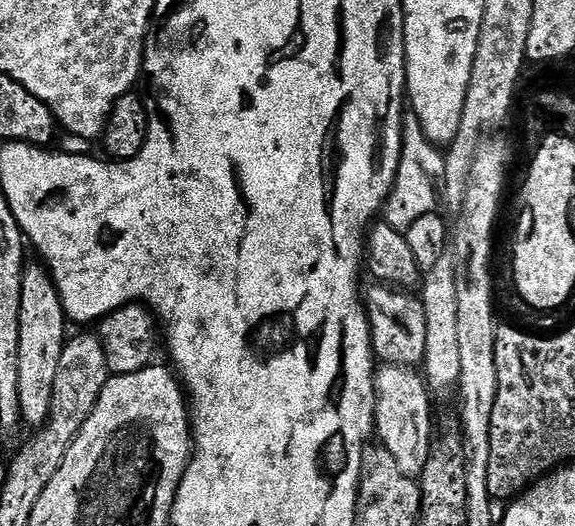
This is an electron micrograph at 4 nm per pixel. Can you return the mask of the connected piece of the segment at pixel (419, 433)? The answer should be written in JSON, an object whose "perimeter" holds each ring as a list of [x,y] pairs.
{"perimeter":[[[382,365],[377,368],[374,388],[378,398],[374,414],[377,442],[386,447],[388,453],[392,453],[396,465],[400,465],[405,475],[418,479],[424,473],[424,465],[428,465],[430,460],[432,442],[432,423],[430,427],[432,395],[425,378],[417,370],[408,367]]]}

